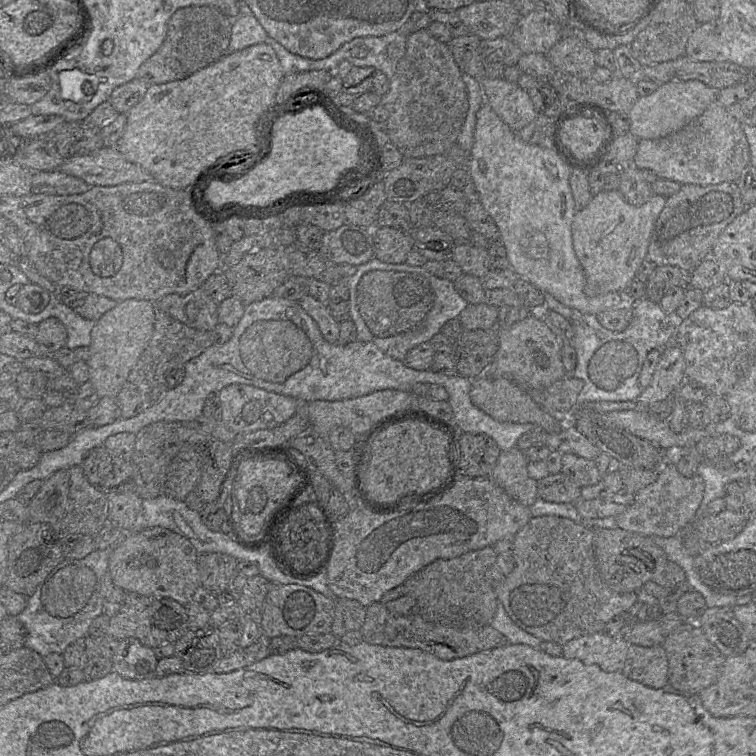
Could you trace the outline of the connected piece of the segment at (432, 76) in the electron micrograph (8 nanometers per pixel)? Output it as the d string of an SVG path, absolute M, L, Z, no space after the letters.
M427 29L407 35L406 52L396 65L381 104L389 112L390 142L403 157L445 154L456 143L469 109L462 71L448 44L436 40Z

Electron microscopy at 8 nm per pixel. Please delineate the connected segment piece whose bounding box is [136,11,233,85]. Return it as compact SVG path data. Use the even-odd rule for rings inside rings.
M217 11L215 18L208 15L180 15L171 17L167 34L158 50L139 68L137 77L147 85L164 84L184 79L214 63L227 53L232 31L232 19Z

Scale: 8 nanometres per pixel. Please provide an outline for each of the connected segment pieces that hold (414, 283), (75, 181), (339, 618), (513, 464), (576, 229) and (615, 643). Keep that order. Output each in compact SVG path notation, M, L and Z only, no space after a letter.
M371 270L357 286L359 312L374 337L388 337L419 326L435 302L430 282L414 272Z
M60 170L33 172L32 193L73 195L88 191L90 186L75 176Z
M336 599L332 633L341 638L348 632L362 628L366 618L366 607L348 599Z
M516 446L501 451L491 478L514 500L531 507L538 498L538 481L529 476L525 451Z
M602 190L593 195L587 206L577 211L571 225L574 252L583 268L586 285L584 292L594 297L609 292L623 293L633 279L642 261L646 258L647 250L656 220L666 203L665 196L653 194L648 201L640 206L629 204L619 190Z
M603 633L580 636L562 645L562 656L578 659L586 665L599 666L602 670L615 672L623 667L627 642Z

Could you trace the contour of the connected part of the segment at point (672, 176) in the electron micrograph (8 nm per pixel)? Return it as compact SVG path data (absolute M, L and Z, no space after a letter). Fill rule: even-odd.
M717 100L709 104L700 116L679 131L661 138L638 140L633 165L638 169L650 169L658 178L672 180L681 185L707 186L723 182L736 183L742 171L750 164L750 148L742 124Z

